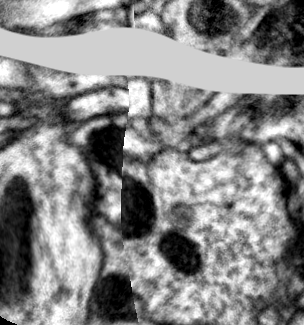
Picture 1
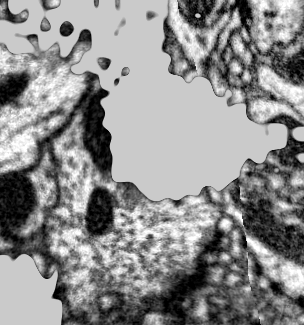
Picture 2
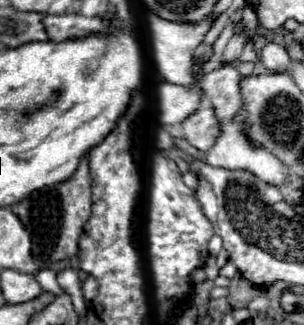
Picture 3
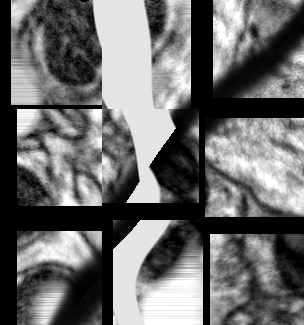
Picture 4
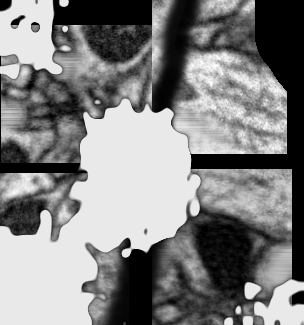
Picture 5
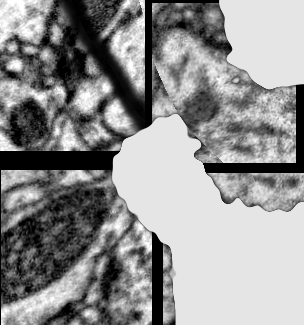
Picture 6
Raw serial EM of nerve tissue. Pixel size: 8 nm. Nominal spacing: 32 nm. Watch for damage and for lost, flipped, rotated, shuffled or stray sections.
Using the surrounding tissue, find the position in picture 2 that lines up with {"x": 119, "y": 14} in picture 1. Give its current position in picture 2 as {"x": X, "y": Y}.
{"x": 183, "y": 63}

